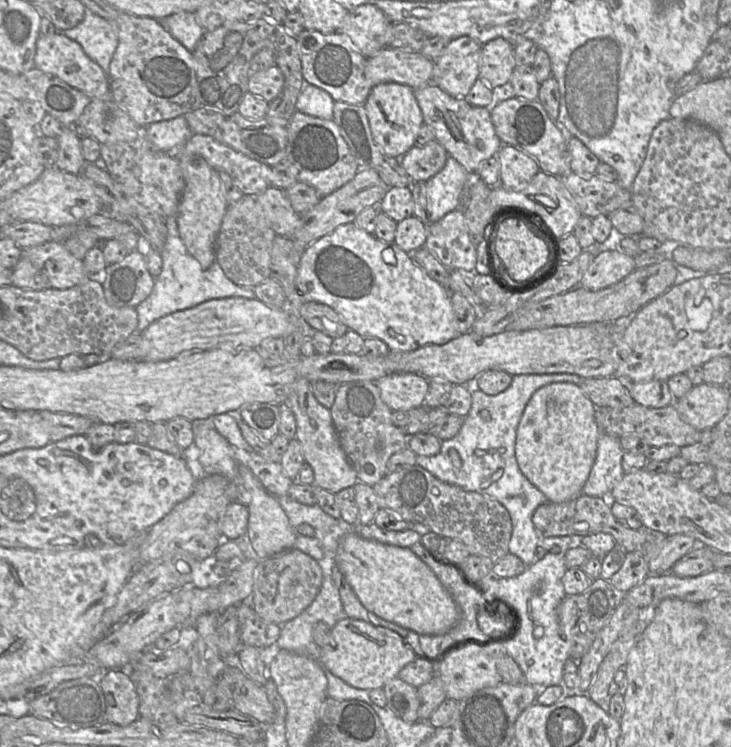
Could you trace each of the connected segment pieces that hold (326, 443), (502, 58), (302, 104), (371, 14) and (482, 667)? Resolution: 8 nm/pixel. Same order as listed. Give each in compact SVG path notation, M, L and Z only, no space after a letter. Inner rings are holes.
M298 379L285 403L295 415L297 423L296 439L302 445L305 461L314 472L314 485L333 494L354 487L358 482L356 471L345 454L337 436L330 409L324 407L315 398L311 382Z
M496 38L481 48L479 78L492 89L506 85L516 67L514 46L504 38Z
M305 84L298 96L295 108L303 114L332 120L334 100L328 92L311 84Z
M364 5L346 13L340 32L347 35L366 58L386 47L390 22L376 6Z
M502 643L490 646L468 645L455 648L431 663L435 665L435 675L443 682L447 698L460 701L483 688L495 687L503 682L496 668L496 661L501 655L508 655Z

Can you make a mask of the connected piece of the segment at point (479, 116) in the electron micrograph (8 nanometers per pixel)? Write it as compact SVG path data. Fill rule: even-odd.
M434 83L415 89L414 95L422 111L424 124L434 130L436 141L472 177L477 177L480 164L496 156L503 145L496 134L490 108L472 106L464 98L451 96Z

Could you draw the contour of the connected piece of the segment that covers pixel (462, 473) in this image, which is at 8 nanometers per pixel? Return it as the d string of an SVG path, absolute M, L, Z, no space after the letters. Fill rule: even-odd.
M522 374L512 377L510 386L497 395L487 395L476 385L470 385L472 405L464 418L459 433L452 439L441 442L441 449L435 456L417 455L417 465L423 467L439 480L456 485L465 491L477 492L498 500L509 512L512 521L512 535L509 552L518 556L527 566L532 564L539 534L532 522L535 510L547 503L547 497L521 472L515 455L517 428L530 398L538 389L554 382L569 382L576 385L581 381L576 374ZM488 410L490 419L484 420L480 412ZM455 449L460 458L452 461L449 451Z

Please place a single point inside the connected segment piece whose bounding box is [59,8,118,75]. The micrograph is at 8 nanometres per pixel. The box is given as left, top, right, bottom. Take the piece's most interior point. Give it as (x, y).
(98, 37)

